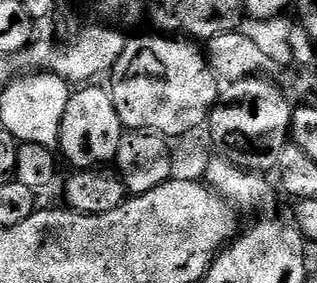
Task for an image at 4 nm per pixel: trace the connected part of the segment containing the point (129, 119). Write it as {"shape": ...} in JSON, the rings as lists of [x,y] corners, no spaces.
{"shape":[[[164,33],[151,34],[144,35],[141,39],[129,38],[122,49],[122,57],[118,57],[118,61],[112,66],[110,94],[114,109],[118,109],[118,117],[127,130],[154,131],[165,137],[188,136],[207,124],[208,115],[220,98],[221,80],[213,71],[207,54],[201,48],[199,51],[195,42],[184,37],[169,37]]]}

